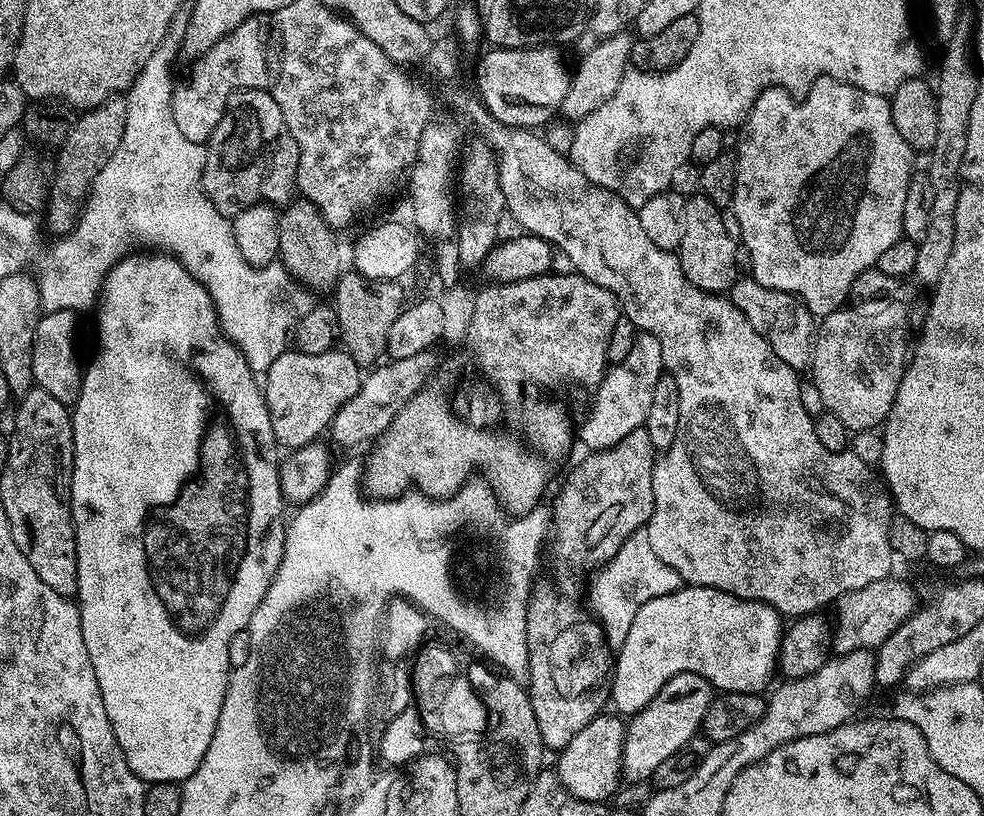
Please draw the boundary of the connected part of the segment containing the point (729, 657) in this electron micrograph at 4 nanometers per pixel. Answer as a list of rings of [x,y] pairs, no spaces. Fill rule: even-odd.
[[[697,584],[681,586],[677,592],[650,598],[638,614],[626,634],[626,642],[615,653],[612,670],[610,704],[621,717],[631,718],[666,686],[670,678],[683,672],[693,672],[711,682],[713,689],[725,692],[763,693],[764,687],[777,675],[776,659],[780,649],[780,638],[785,625],[779,612],[769,604],[757,600],[743,600],[722,590],[703,588]]]

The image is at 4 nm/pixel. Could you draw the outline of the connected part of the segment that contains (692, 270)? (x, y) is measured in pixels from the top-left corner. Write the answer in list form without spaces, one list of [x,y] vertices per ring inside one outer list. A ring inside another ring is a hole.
[[[695,194],[696,196],[688,196],[684,202],[682,210],[682,242],[678,249],[680,258],[680,269],[684,272],[687,280],[698,290],[703,292],[711,292],[713,294],[724,294],[731,289],[732,285],[738,279],[736,273],[736,248],[738,252],[738,240],[735,235],[728,233],[728,228],[724,225],[725,213],[718,206],[714,206],[714,202],[710,202],[710,198],[706,198],[703,194]]]

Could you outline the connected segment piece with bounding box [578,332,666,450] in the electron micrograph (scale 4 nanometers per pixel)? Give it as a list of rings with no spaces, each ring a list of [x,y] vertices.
[[[640,332],[637,335],[634,346],[630,346],[630,354],[626,354],[626,358],[615,361],[605,371],[602,382],[594,390],[596,396],[592,400],[592,405],[588,408],[588,417],[584,420],[584,425],[579,425],[578,440],[585,444],[585,449],[599,450],[602,448],[613,448],[618,442],[622,442],[626,438],[626,434],[630,434],[630,430],[638,430],[643,428],[646,422],[646,414],[648,414],[650,402],[653,401],[654,386],[657,385],[660,376],[665,375],[666,369],[662,362],[662,346],[658,346],[658,338],[654,338],[650,332]]]

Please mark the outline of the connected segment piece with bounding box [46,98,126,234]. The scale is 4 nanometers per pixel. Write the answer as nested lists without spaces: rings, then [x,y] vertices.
[[[113,98],[96,108],[87,109],[75,117],[70,134],[64,139],[54,160],[54,175],[52,178],[52,193],[48,196],[46,213],[48,212],[47,227],[53,228],[56,234],[69,232],[80,216],[84,207],[84,199],[92,188],[94,178],[106,166],[110,154],[118,150],[118,142],[124,133],[126,122],[126,102],[123,98]]]

